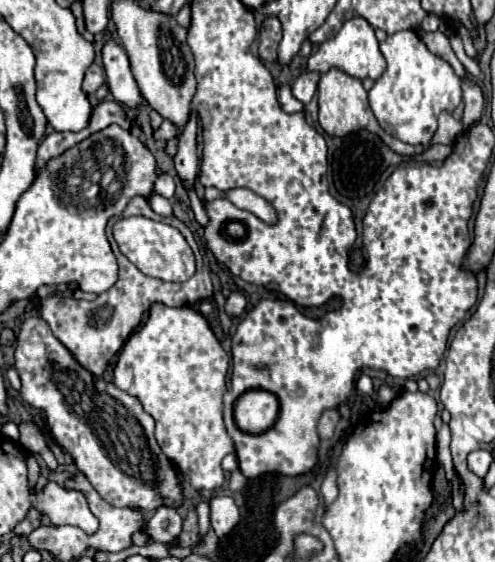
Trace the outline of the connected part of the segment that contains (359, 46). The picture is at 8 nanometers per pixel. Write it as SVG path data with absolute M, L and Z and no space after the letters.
M360 16L348 20L342 30L330 38L328 42L320 44L318 50L308 58L308 70L318 70L322 74L326 74L328 70L332 68L338 68L342 72L346 72L348 76L354 76L354 78L372 78L372 80L378 80L382 76L382 72L386 70L386 62L384 62L384 56L380 54L378 50L378 40L374 36L374 28Z

